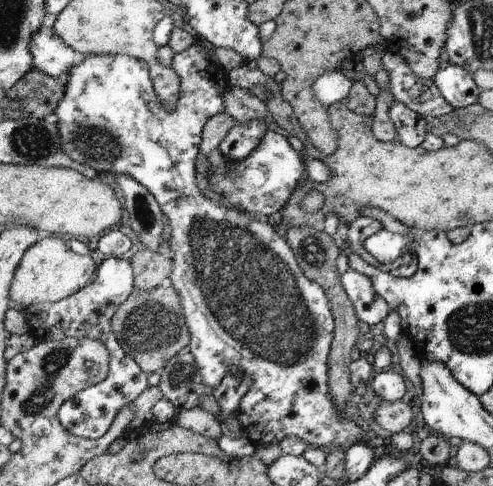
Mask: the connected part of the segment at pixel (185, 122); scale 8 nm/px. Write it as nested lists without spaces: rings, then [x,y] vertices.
[[[196,41],[191,48],[187,48],[185,52],[180,52],[174,56],[172,67],[175,70],[175,74],[179,76],[180,95],[173,110],[165,110],[165,106],[159,102],[159,98],[157,98],[157,94],[153,90],[154,83],[151,80],[147,62],[144,60],[127,55],[111,56],[103,54],[101,56],[101,54],[93,54],[93,56],[84,57],[81,64],[77,64],[77,66],[73,64],[73,68],[69,70],[69,74],[65,78],[65,96],[62,98],[62,102],[59,102],[59,105],[55,108],[55,112],[53,112],[59,118],[57,126],[59,126],[59,136],[61,136],[61,148],[63,148],[63,152],[67,156],[71,157],[71,160],[75,160],[77,164],[83,164],[83,166],[91,166],[99,174],[111,172],[114,176],[117,176],[117,174],[131,176],[133,180],[137,180],[141,186],[147,188],[156,198],[164,216],[167,216],[167,220],[169,220],[169,226],[171,226],[171,238],[169,238],[166,252],[173,260],[173,270],[168,277],[171,279],[172,287],[177,290],[181,298],[185,322],[190,332],[188,350],[191,356],[195,358],[195,364],[199,374],[201,374],[203,386],[206,386],[209,390],[217,388],[221,384],[223,376],[229,372],[229,368],[237,368],[241,374],[249,374],[249,378],[253,380],[251,390],[243,396],[236,412],[235,417],[240,422],[238,427],[239,433],[246,436],[255,446],[279,444],[287,436],[297,436],[303,442],[307,442],[309,446],[320,447],[329,451],[335,449],[344,451],[345,448],[353,446],[355,442],[363,441],[365,432],[351,418],[343,418],[344,413],[337,410],[337,406],[335,406],[335,402],[333,402],[333,398],[329,394],[329,384],[327,384],[329,382],[329,352],[334,337],[335,322],[325,291],[320,284],[309,280],[305,276],[305,273],[297,264],[297,258],[295,258],[288,241],[279,236],[269,223],[255,220],[254,217],[248,214],[227,208],[214,199],[207,198],[199,190],[199,186],[197,186],[195,169],[201,166],[199,163],[199,152],[203,126],[211,116],[225,112],[223,94],[227,92],[228,87],[232,87],[229,85],[226,70],[217,62],[209,60],[209,49],[212,49],[212,47],[202,41]]]

